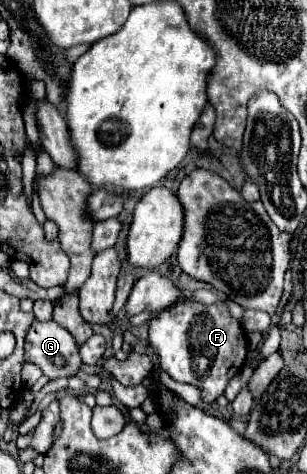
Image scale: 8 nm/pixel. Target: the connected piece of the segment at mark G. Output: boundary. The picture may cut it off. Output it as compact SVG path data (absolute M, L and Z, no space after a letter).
M35 321L25 339L25 359L37 363L49 379L73 377L81 371L79 345L55 321Z

